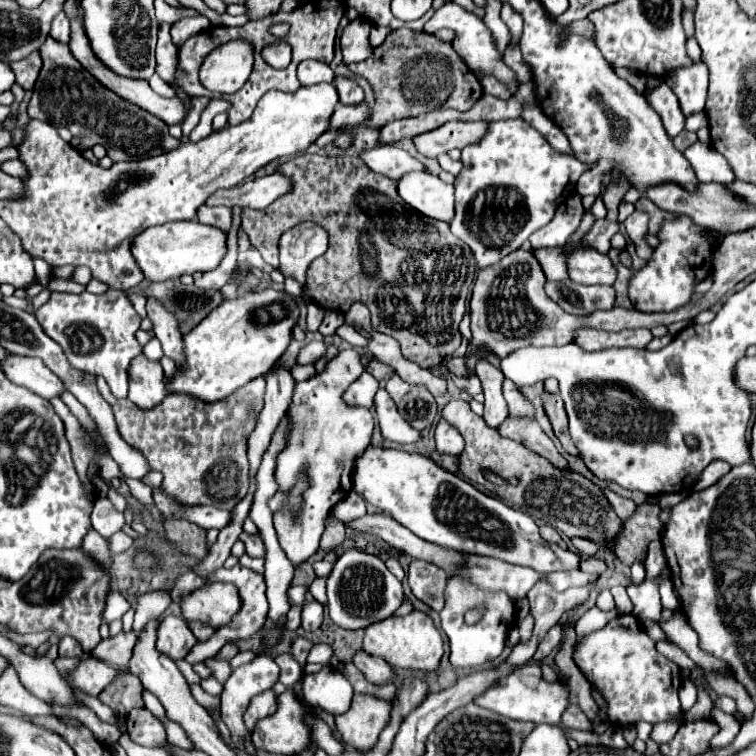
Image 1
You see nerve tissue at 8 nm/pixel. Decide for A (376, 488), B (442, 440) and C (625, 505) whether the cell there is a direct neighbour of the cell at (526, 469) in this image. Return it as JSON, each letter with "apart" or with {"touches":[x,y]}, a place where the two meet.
{"A":{"touches":[511,505]},"B":{"touches":[458,432]},"C":{"touches":[610,503]}}

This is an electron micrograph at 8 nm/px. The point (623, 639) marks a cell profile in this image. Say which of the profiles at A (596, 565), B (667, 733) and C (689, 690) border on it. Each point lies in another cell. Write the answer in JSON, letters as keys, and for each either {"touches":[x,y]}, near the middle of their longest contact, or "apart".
{"A":"apart","B":{"touches":[666,720]},"C":{"touches":[679,698]}}

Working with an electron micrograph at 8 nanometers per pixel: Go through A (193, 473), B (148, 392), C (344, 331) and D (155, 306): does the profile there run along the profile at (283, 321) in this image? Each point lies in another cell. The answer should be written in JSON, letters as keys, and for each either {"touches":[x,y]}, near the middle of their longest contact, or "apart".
{"A":{"touches":[219,398]},"B":{"touches":[167,387]},"C":"apart","D":{"touches":[183,351]}}

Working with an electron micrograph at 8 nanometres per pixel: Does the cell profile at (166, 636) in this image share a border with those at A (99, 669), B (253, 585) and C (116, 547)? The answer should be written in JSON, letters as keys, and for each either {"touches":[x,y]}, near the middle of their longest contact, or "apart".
{"A":"apart","B":{"touches":[189,650]},"C":"apart"}

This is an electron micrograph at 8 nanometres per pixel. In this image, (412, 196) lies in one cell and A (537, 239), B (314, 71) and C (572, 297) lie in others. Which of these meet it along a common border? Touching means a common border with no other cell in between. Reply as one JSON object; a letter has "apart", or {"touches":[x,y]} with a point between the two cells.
{"A":"apart","B":"apart","C":"apart"}

